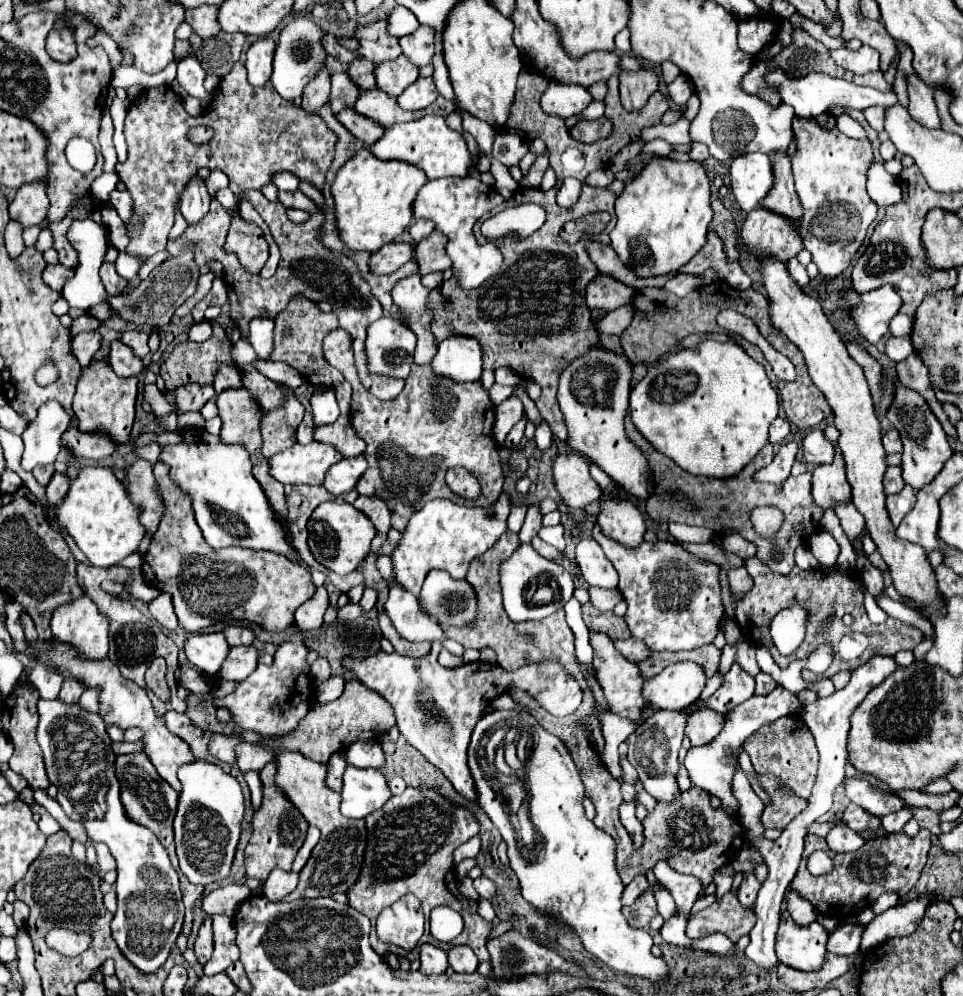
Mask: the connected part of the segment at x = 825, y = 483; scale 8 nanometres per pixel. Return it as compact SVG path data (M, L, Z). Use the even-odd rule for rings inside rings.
M839 447L831 465L821 465L813 471L813 501L821 509L833 509L851 501L851 487L845 477L845 461Z

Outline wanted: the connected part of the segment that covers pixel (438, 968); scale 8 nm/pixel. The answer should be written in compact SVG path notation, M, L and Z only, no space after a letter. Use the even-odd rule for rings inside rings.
M423 943L419 947L419 959L421 959L421 973L425 975L439 975L447 969L447 953L441 947L435 947L431 943Z

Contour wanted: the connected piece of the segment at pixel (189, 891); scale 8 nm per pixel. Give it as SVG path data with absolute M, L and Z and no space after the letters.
M181 877L181 893L183 893L183 903L185 903L185 923L181 929L181 935L189 937L191 935L191 923L193 923L193 909L197 901L203 897L203 885L193 885L187 881L187 877Z

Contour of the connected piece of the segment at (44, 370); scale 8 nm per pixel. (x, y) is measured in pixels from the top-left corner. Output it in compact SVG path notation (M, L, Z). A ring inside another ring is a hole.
M49 363L49 365L45 365L45 367L41 367L39 371L37 371L37 381L39 383L53 383L55 379L57 379L57 369Z

